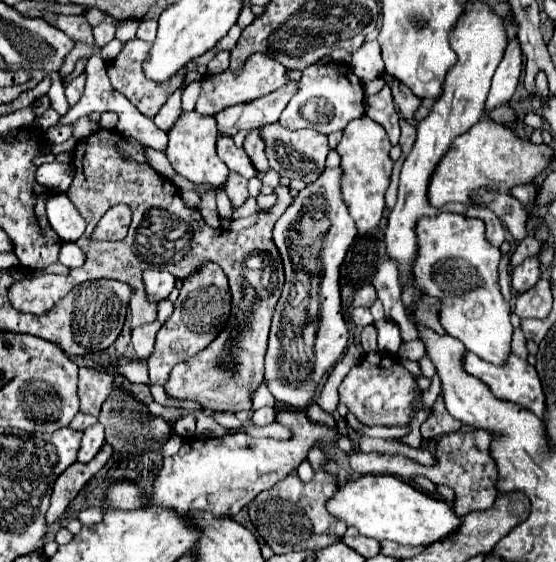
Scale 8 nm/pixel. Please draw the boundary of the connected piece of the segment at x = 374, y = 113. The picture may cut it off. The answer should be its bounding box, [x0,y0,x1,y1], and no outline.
[364,86,400,146]

